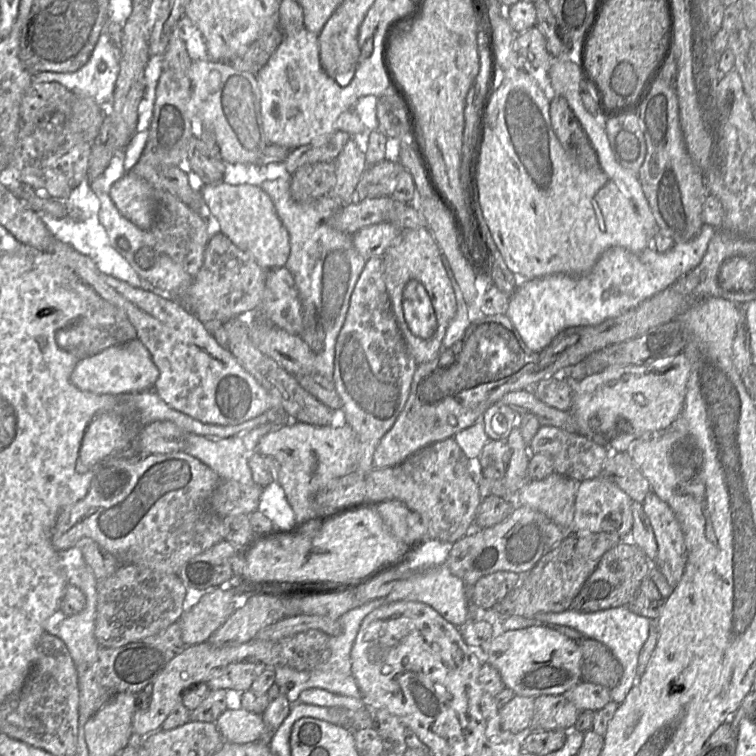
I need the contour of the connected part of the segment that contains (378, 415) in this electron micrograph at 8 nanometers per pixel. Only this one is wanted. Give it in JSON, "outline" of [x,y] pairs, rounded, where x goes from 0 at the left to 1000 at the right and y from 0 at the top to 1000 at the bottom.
{"outline":[[[507,340],[485,344],[443,455],[440,503],[452,538],[442,544],[448,556],[452,553],[451,560],[462,562],[472,577],[476,594],[468,624],[479,628],[495,620],[495,597],[533,542],[552,487],[521,417],[508,372],[508,356]]]}

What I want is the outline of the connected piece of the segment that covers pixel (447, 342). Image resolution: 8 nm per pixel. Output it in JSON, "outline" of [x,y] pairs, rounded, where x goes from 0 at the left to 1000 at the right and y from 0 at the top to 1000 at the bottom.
{"outline":[[[583,335],[583,345],[597,372],[601,389],[603,393],[603,415],[591,433],[587,448],[585,451],[585,463],[586,463],[595,460],[612,446],[616,435],[622,429],[622,423],[620,423],[619,402],[615,399],[612,394],[612,390],[599,364],[599,360],[597,357],[591,341],[585,335]]]}

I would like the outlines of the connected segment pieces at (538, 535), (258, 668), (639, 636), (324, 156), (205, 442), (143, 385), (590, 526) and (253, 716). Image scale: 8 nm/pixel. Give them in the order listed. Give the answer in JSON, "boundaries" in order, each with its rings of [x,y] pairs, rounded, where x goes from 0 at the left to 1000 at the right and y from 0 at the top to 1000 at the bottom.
{"boundaries":[[[[683,668],[675,683],[663,692],[616,706],[601,717],[589,746],[616,775],[626,775],[636,763],[657,755],[677,755],[693,762],[724,729],[722,698],[726,690],[718,679]]],[[[313,876],[284,884],[276,893],[278,913],[308,911],[319,915],[331,913],[335,901],[352,886],[345,876]]],[[[819,802],[783,811],[767,811],[754,804],[745,810],[714,810],[706,817],[724,827],[758,831],[772,843],[794,848],[803,854],[824,882],[819,903],[807,913],[808,926],[821,931],[844,898],[844,869],[858,840],[862,820],[835,810],[829,802]]],[[[443,172],[433,181],[422,181],[410,190],[384,198],[374,214],[376,224],[388,231],[401,218],[443,213],[463,183],[463,177]]],[[[250,573],[241,598],[263,607],[292,634],[319,640],[333,638],[333,624],[328,614],[331,599],[325,595],[319,578],[275,579]]],[[[183,448],[144,459],[128,468],[106,474],[93,503],[103,515],[126,521],[157,522],[171,519],[202,516],[210,489],[200,468]]],[[[790,630],[769,636],[761,657],[755,701],[761,704],[815,705],[823,714],[828,714],[837,694],[836,663],[812,638],[799,631]]],[[[321,937],[300,938],[286,952],[286,960],[298,981],[325,984],[344,978],[349,954],[345,944]]]]}

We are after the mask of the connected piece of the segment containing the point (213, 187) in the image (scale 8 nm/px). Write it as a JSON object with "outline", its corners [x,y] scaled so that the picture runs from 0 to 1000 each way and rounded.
{"outline":[[[291,239],[266,249],[272,282],[284,303],[299,311],[313,327],[328,333],[340,349],[360,357],[377,352],[384,337],[384,313],[369,290],[357,259],[340,245],[306,245]]]}

